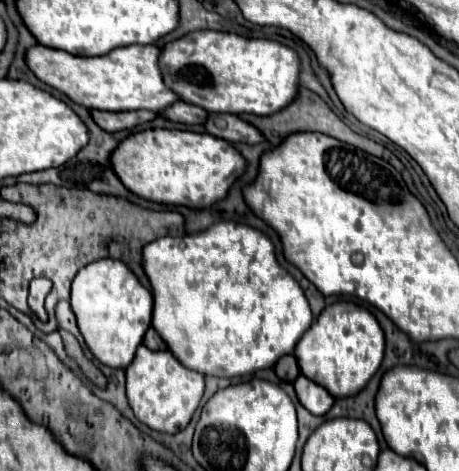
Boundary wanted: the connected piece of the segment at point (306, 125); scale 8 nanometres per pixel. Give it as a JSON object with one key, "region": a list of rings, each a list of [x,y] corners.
{"region":[[[300,87],[300,89],[298,89],[296,99],[294,99],[288,107],[284,107],[282,111],[278,111],[278,113],[274,113],[274,115],[270,115],[270,117],[258,117],[258,115],[240,115],[240,117],[242,117],[244,121],[252,123],[258,131],[262,131],[262,133],[264,133],[264,139],[266,139],[268,143],[272,143],[272,145],[278,145],[286,135],[296,133],[296,131],[318,131],[318,133],[336,137],[336,139],[340,139],[340,141],[346,141],[348,145],[354,145],[354,147],[366,151],[366,153],[370,153],[370,155],[382,157],[382,159],[390,159],[390,155],[392,155],[386,147],[382,147],[382,145],[370,141],[368,137],[362,137],[362,135],[354,133],[352,129],[348,129],[348,127],[330,111],[330,107],[328,107],[316,93],[308,91],[306,87]]]}

